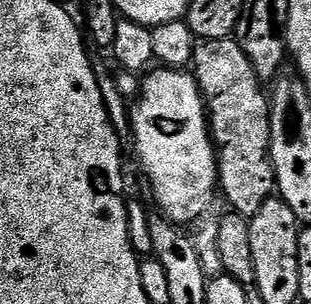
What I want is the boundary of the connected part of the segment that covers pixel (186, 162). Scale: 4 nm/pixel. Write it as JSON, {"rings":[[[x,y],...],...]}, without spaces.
{"rings":[[[155,69],[142,80],[138,96],[130,108],[131,134],[135,143],[135,155],[139,158],[139,167],[151,186],[151,195],[163,218],[172,223],[188,225],[199,219],[211,207],[219,185],[219,161],[217,148],[211,142],[211,128],[207,114],[207,104],[199,92],[199,82],[194,74],[183,69]]]}

